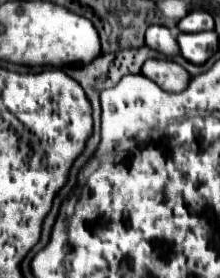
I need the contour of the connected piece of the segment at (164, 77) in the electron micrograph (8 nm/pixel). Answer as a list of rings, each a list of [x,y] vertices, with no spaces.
[[[171,59],[145,61],[143,75],[155,81],[163,91],[169,91],[169,93],[181,93],[191,81],[191,75]]]

